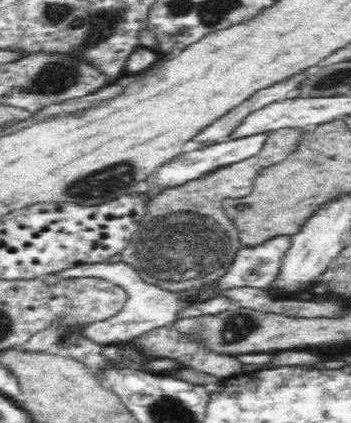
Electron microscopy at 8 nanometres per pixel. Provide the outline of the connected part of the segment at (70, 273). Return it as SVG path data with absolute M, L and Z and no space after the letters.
M277 236L277 238L267 240L263 246L257 246L257 248L241 248L237 252L235 260L229 264L229 270L225 270L225 274L219 280L215 280L213 284L203 286L203 288L187 288L187 290L179 290L179 292L167 292L165 288L157 286L157 280L147 282L153 276L149 276L149 272L141 274L133 264L127 264L127 262L119 262L119 264L107 264L107 262L105 264L79 264L71 270L57 272L57 276L63 278L63 280L67 280L67 278L101 278L101 280L113 282L115 286L125 288L125 292L129 294L125 308L105 322L87 324L85 330L83 330L83 334L87 338L93 338L97 344L115 346L117 342L129 342L129 340L135 340L135 338L139 338L147 332L171 326L179 312L183 312L185 308L191 308L195 304L203 304L207 300L213 300L213 296L221 294L223 290L233 290L233 288L243 288L243 286L253 286L255 290L267 290L277 280L277 276L281 274L283 256L287 254L289 248L291 248L291 236Z

